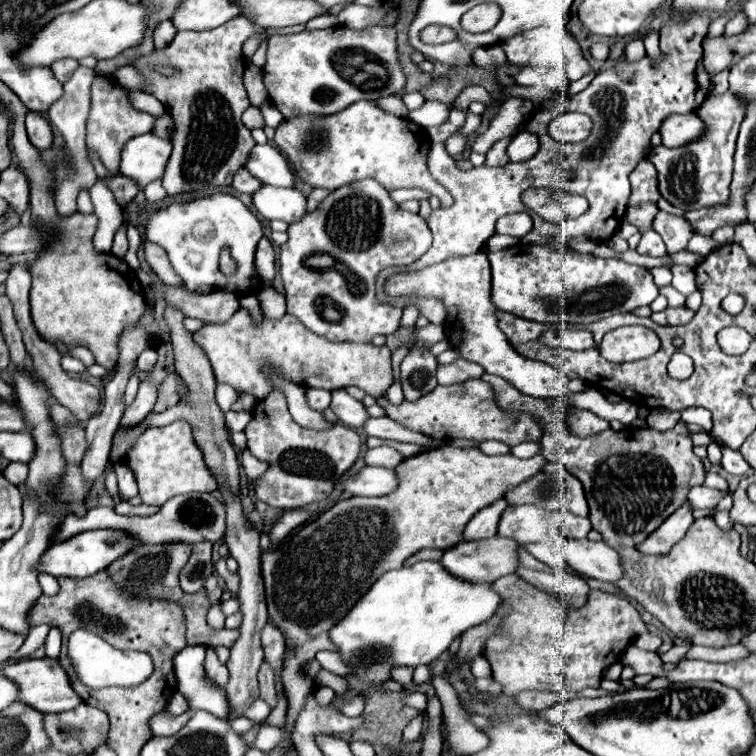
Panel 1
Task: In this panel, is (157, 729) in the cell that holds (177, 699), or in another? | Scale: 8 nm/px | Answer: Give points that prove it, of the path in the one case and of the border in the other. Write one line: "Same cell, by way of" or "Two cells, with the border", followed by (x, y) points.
Two cells, with the border (162, 712), (163, 714), (169, 716), (178, 716), (189, 710)

